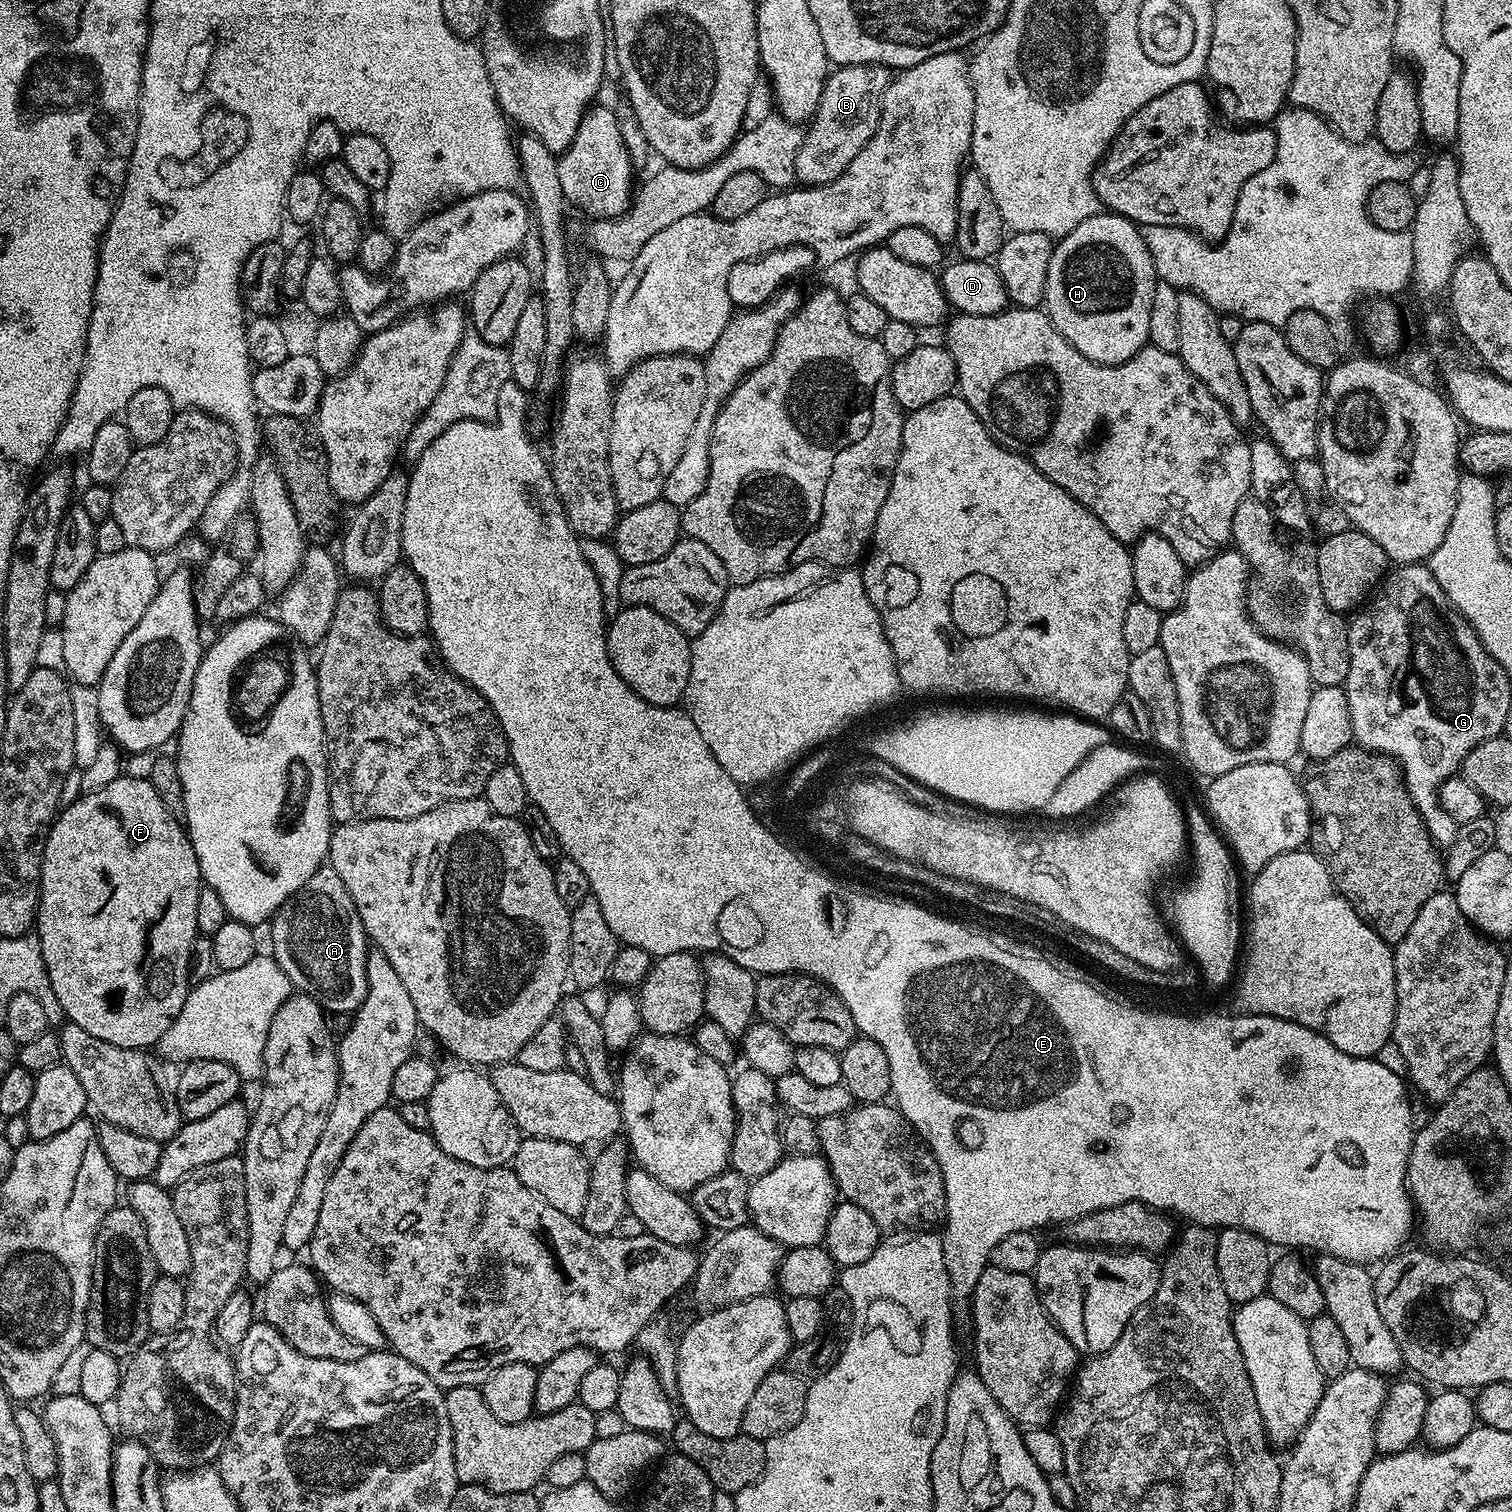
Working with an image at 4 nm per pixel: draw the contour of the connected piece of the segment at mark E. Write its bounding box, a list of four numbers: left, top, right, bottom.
[400,379,1414,1301]

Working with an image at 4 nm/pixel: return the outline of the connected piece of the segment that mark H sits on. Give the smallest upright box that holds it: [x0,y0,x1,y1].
[1044,214,1158,364]

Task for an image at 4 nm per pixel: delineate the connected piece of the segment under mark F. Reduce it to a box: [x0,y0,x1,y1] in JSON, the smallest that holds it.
[34,774,202,1050]

